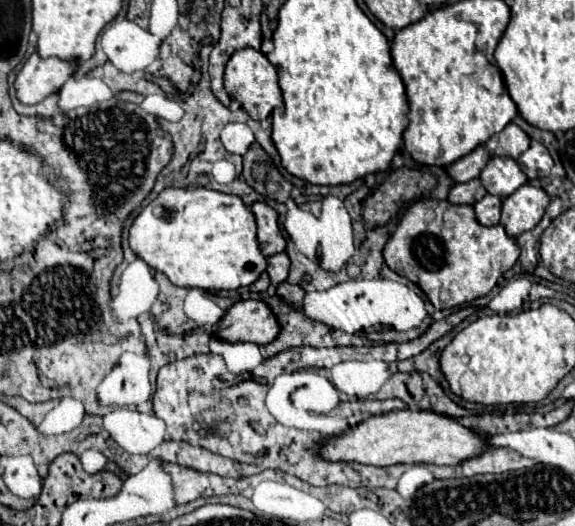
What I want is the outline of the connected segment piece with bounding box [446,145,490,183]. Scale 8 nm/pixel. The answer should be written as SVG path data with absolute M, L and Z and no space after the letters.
M478 145L472 153L464 155L456 163L452 163L450 169L446 169L446 171L456 183L464 183L464 181L476 179L480 175L480 171L484 169L484 165L488 163L488 159L490 159L488 151L482 145Z

